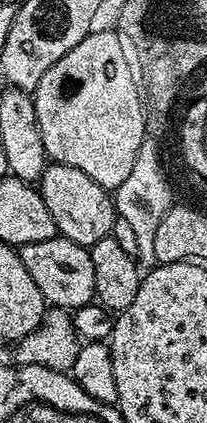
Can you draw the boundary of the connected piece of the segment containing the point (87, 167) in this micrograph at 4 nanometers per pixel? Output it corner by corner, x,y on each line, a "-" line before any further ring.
93,30
86,38
82,38
82,42
78,42
78,46
74,46
74,50
70,50
70,54
58,58
58,62
54,62
54,66
42,74
42,82
38,82
34,99
38,130
42,130
42,142
46,146
49,161
74,166
74,170
82,170
82,174
94,178
94,182
103,188
115,190
121,186
129,177
134,158
146,137
146,111
139,100
134,78
115,31

